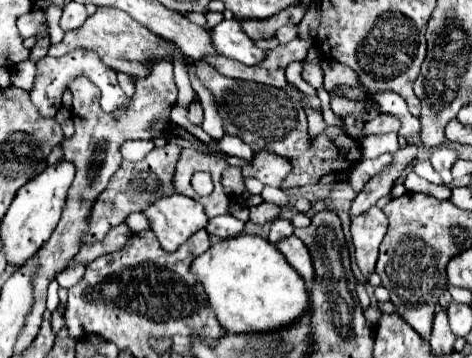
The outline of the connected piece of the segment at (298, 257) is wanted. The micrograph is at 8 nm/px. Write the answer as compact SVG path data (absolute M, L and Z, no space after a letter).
M292 235L288 239L282 239L278 243L278 249L306 283L314 283L314 263L310 261L310 251L298 237Z

